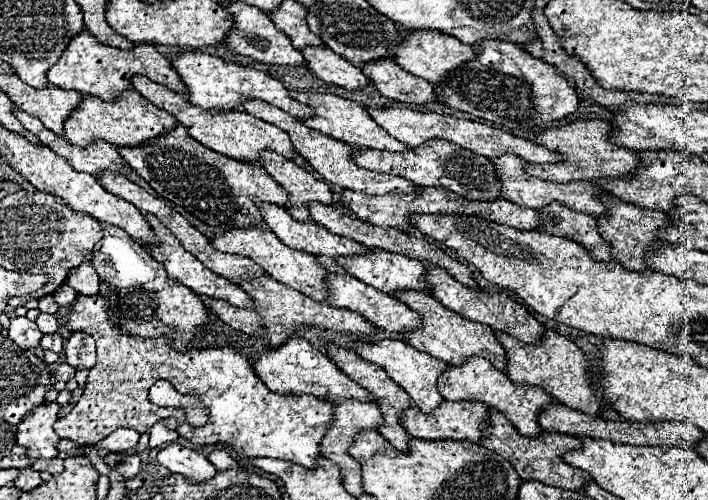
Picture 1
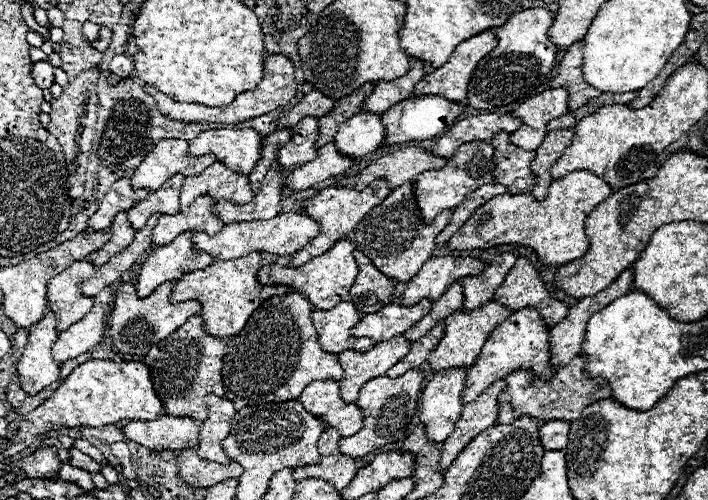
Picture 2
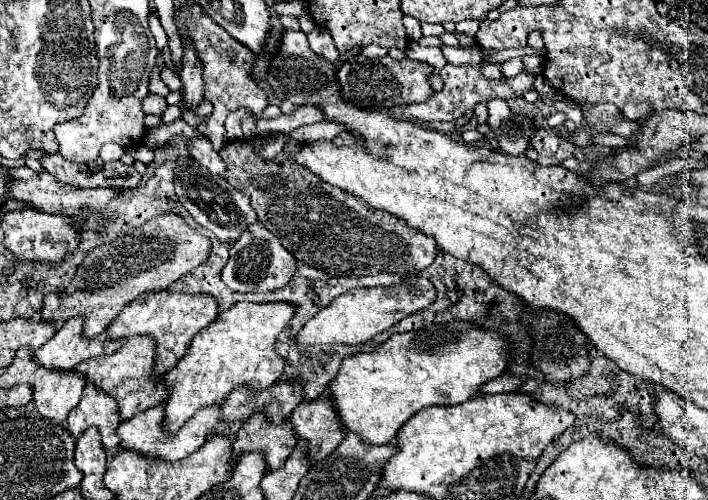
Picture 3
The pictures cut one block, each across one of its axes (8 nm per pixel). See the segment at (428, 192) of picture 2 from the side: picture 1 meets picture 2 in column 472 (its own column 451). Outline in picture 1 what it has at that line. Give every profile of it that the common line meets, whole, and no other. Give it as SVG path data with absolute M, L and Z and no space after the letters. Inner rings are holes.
M440 138L428 140L424 146L408 148L406 152L400 154L392 154L386 150L372 150L372 148L356 148L352 160L366 170L376 170L382 174L398 174L414 182L416 186L442 186L456 194L464 194L466 198L480 198L480 200L500 198L500 182L496 178L492 162L484 156L472 154L470 150L464 150Z

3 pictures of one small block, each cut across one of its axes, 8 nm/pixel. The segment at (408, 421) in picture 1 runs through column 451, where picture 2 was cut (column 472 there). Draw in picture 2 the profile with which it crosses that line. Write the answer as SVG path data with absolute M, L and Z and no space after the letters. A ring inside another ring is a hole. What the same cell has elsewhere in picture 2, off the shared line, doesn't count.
M496 380L488 386L474 402L468 402L462 410L460 420L454 426L454 432L442 444L442 462L440 468L446 470L456 456L476 438L482 430L492 426L498 418L498 396L506 388L506 380Z

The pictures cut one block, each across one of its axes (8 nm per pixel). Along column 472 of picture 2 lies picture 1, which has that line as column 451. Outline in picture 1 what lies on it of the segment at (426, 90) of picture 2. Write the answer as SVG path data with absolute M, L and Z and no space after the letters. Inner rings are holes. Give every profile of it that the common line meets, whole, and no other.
M410 30L408 36L404 38L404 42L400 42L394 48L394 62L400 64L406 72L424 78L432 84L442 82L448 72L456 70L456 66L464 64L464 60L474 56L474 48L462 44L458 38L452 38L448 34L442 34L438 30Z

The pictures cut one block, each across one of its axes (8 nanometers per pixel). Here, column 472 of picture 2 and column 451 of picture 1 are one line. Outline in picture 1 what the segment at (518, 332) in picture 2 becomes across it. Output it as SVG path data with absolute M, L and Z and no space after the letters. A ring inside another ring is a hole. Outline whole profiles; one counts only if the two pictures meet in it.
M470 356L460 366L448 364L448 368L438 376L438 390L444 396L444 400L478 400L482 404L488 404L490 408L496 408L518 428L518 432L526 436L536 436L540 432L540 426L536 422L538 410L542 406L556 402L550 394L536 386L510 382L504 372L500 372L492 362L486 362L480 356Z

